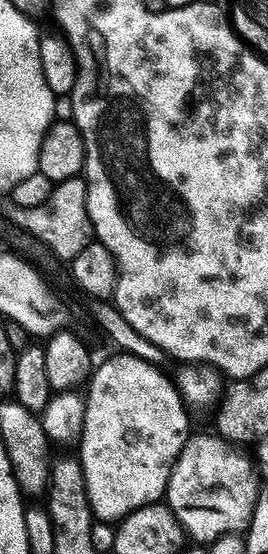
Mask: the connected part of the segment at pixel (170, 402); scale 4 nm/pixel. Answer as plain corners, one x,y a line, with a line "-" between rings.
117,351
91,369
84,396
85,422
78,441
78,459
86,478
86,494
93,517
100,522
119,522
147,504
157,503
167,493
168,479
174,462
188,441
189,409
174,383
163,368
156,368
129,352

